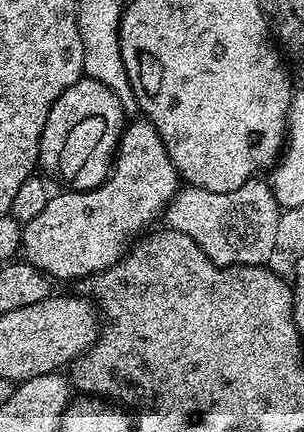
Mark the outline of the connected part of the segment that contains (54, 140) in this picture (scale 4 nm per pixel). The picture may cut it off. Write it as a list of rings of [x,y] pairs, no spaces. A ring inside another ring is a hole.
[[[83,76],[57,97],[48,113],[40,136],[40,169],[72,189],[93,190],[102,185],[112,170],[126,120],[119,98],[105,84]]]

